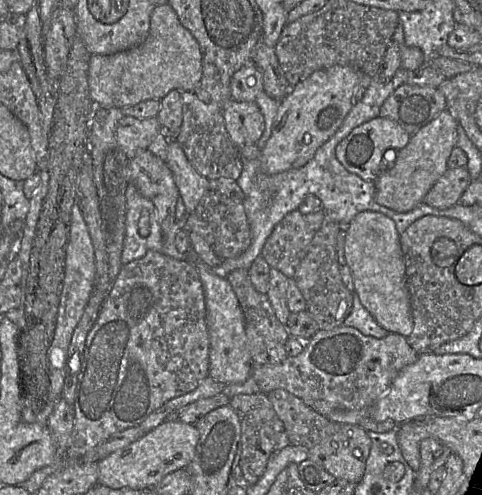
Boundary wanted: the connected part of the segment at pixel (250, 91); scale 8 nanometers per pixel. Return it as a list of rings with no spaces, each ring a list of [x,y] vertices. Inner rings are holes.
[[[252,61],[245,64],[232,75],[230,89],[235,101],[256,101],[258,93],[264,90],[261,71]]]

